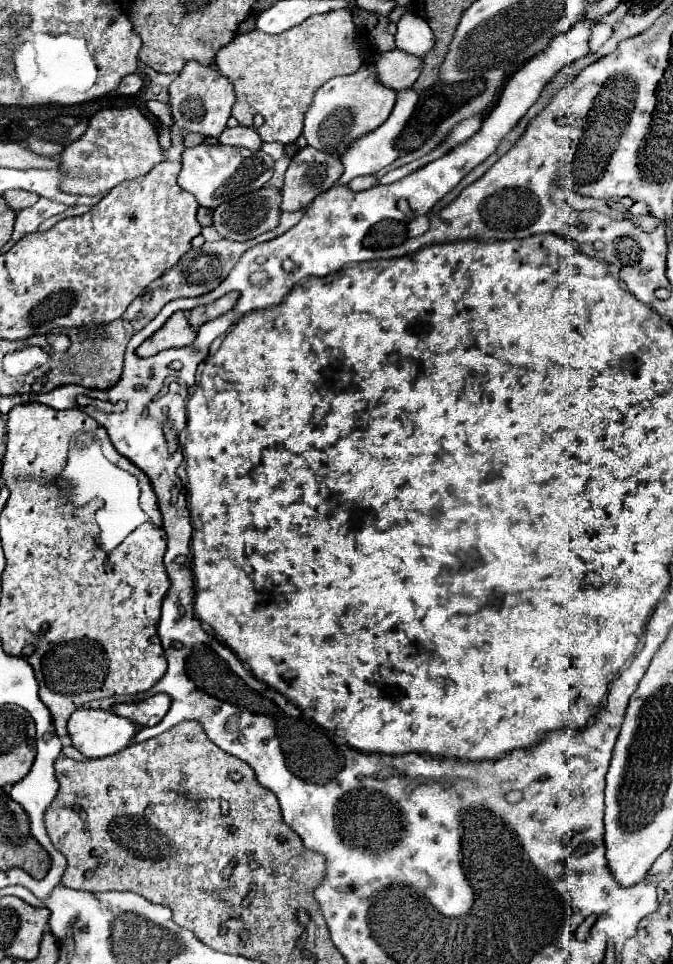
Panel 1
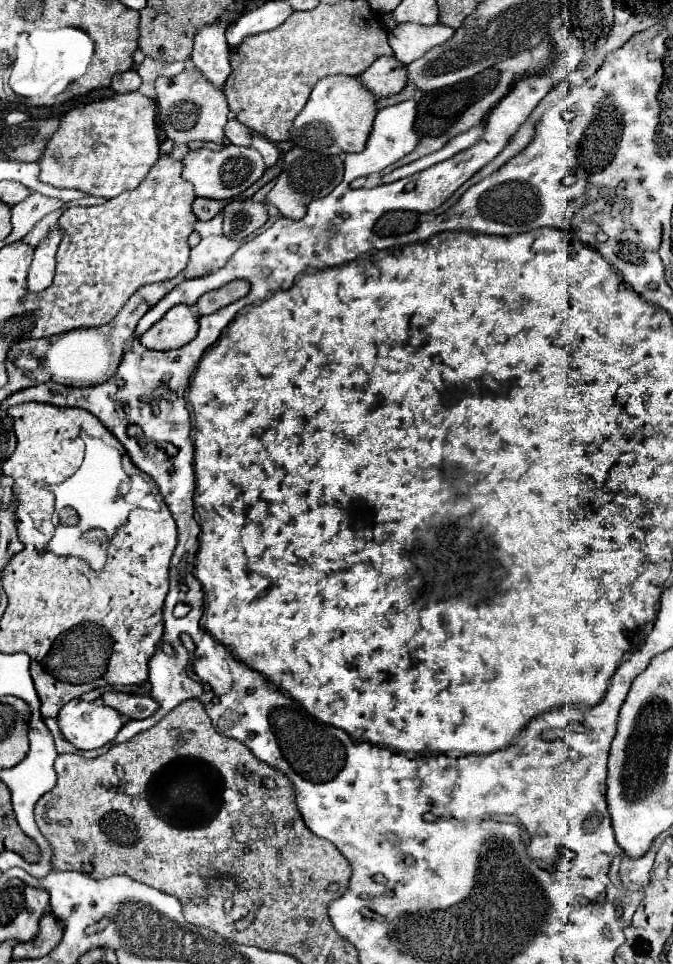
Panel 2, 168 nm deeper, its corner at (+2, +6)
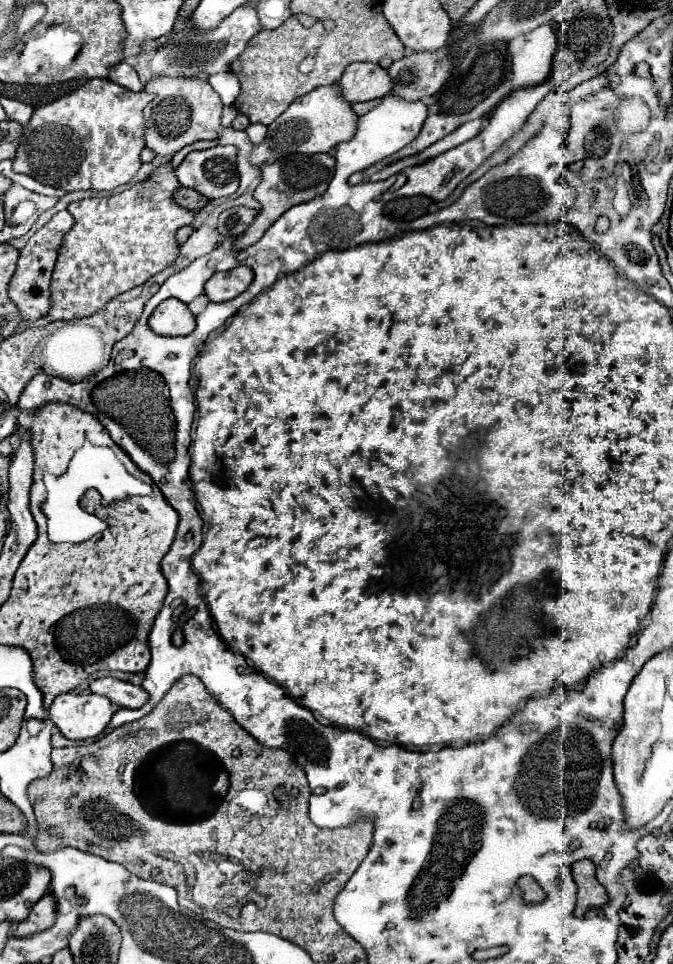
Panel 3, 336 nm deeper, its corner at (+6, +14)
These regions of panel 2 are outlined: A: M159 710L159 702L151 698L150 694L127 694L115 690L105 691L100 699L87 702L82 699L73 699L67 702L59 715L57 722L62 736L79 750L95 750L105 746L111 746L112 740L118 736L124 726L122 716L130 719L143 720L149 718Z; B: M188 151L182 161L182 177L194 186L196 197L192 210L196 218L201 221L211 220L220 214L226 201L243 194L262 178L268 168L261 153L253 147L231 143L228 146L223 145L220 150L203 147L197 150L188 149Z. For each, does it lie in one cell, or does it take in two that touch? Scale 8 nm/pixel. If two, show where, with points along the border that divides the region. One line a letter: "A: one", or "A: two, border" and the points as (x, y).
A: two, border (101, 698), (103, 702), (114, 707), (122, 715)
B: two, border (196, 197), (200, 196), (225, 201)

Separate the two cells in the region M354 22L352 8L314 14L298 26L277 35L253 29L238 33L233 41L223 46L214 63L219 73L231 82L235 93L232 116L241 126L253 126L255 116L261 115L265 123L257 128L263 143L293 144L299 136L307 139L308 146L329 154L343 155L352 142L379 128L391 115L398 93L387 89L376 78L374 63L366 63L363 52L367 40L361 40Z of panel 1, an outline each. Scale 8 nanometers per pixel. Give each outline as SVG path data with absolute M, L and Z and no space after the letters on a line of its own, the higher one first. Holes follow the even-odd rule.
M350 7L314 14L300 22L298 26L277 35L265 34L257 29L238 33L233 41L219 50L214 61L219 73L226 76L233 86L236 100L232 107L232 116L237 119L239 125L251 127L253 118L257 114L261 115L265 123L256 130L263 143L280 142L283 145L295 143L302 135L305 114L313 102L315 91L330 78L353 74L366 64L363 52L367 50L367 40L366 38L361 40L358 32Z
M366 63L353 74L330 78L315 91L313 102L305 114L302 135L307 139L308 146L312 148L329 154L343 155L352 142L379 128L387 120L393 111L397 98L398 93L387 89L381 82L378 82L374 63Z

